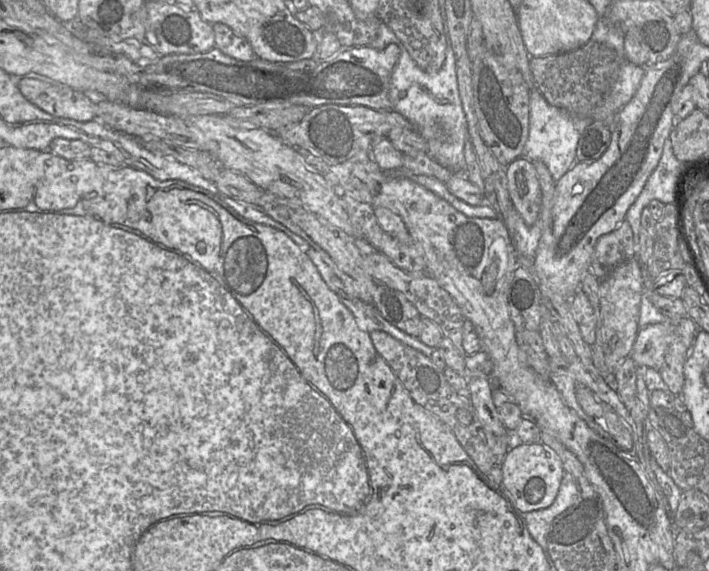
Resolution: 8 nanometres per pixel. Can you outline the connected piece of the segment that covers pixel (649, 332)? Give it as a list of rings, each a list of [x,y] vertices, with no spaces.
[[[653,324],[640,329],[631,358],[638,367],[660,369],[671,343],[671,324]]]

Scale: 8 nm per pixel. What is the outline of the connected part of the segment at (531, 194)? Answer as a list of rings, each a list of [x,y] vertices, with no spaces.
[[[521,156],[511,162],[505,170],[514,208],[528,226],[534,225],[540,215],[542,193],[532,161]]]

